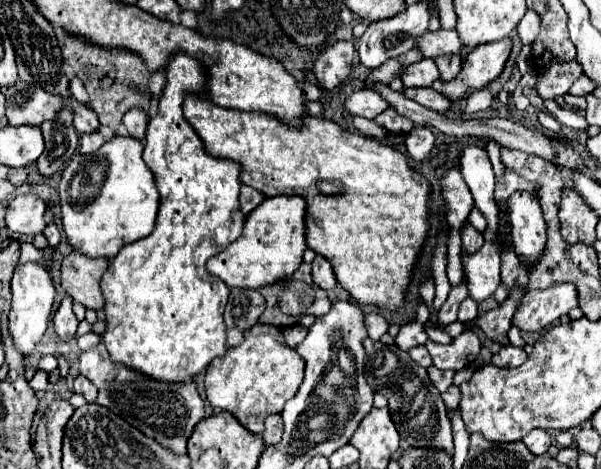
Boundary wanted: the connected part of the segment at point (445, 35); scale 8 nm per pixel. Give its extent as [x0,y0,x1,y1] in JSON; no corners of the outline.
[417,29,463,57]

